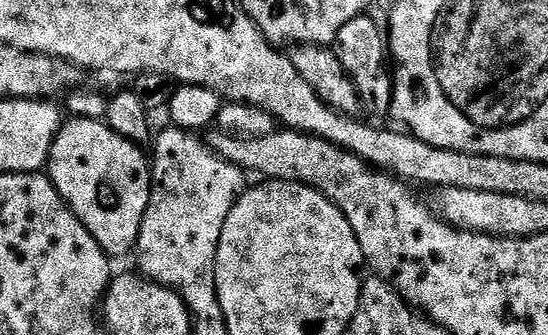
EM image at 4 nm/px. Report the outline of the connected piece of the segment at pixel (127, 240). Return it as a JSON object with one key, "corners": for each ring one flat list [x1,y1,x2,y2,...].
{"corners":[[75,117,67,120,62,128,58,130,58,134,54,136,54,142,50,148,50,159,48,162,48,176,50,182,56,187,56,191,70,206,71,211,80,219,80,223,84,223,84,227,88,227,88,231,92,235,92,239,96,239,96,243,100,243,100,247,111,258,117,259,122,257,126,252,133,250,138,244,138,236,140,235,140,223,144,223,144,211,150,202,150,179,152,176,152,161,149,156,144,154,143,146,136,145,134,142,124,139,116,131,112,131,109,125,102,121,89,121,88,119,80,119]]}

